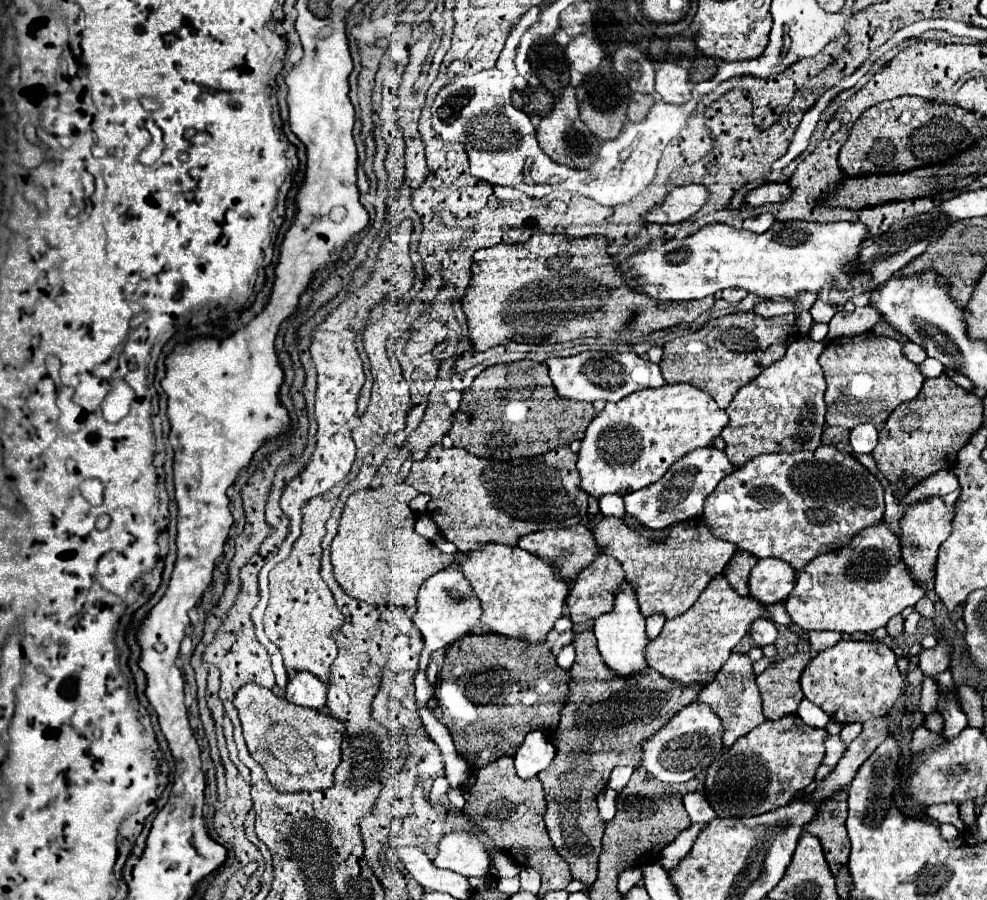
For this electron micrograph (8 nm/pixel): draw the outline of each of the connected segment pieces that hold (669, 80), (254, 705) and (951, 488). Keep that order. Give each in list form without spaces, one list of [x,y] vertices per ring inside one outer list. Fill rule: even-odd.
[[[657,62],[655,72],[655,90],[665,102],[685,104],[691,98],[691,84],[685,68],[673,62]]]
[[[249,682],[241,686],[233,700],[239,720],[243,726],[243,738],[247,742],[247,748],[251,756],[263,766],[267,772],[269,782],[279,792],[307,792],[307,790],[325,790],[333,786],[333,772],[337,764],[341,762],[341,738],[345,734],[345,726],[339,718],[323,714],[313,708],[293,706],[287,698],[279,698],[269,688],[261,688],[255,682]]]
[[[941,470],[937,474],[927,476],[919,486],[915,486],[905,500],[899,502],[899,506],[901,506],[901,510],[905,510],[909,504],[933,496],[944,497],[949,492],[955,492],[957,488],[959,488],[959,482],[955,480],[955,474],[949,470]]]

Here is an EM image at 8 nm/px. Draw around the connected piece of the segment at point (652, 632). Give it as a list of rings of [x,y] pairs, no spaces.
[[[655,614],[655,616],[651,616],[651,618],[647,620],[647,640],[651,640],[653,636],[657,638],[657,634],[659,634],[661,628],[663,628],[663,622],[665,622],[665,618],[663,618],[661,614]]]

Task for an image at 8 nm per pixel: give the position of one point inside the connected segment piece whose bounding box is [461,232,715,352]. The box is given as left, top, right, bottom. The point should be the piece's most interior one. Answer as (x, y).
(548, 290)

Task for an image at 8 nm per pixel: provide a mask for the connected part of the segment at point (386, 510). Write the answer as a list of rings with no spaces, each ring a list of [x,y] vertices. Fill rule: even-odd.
[[[393,482],[381,484],[379,488],[357,490],[347,498],[339,520],[339,532],[331,542],[335,580],[345,594],[373,606],[389,604],[391,600],[393,604],[415,606],[421,582],[453,562],[451,554],[435,550],[433,542],[415,534],[415,514],[409,502],[417,494],[419,492],[405,482]]]

